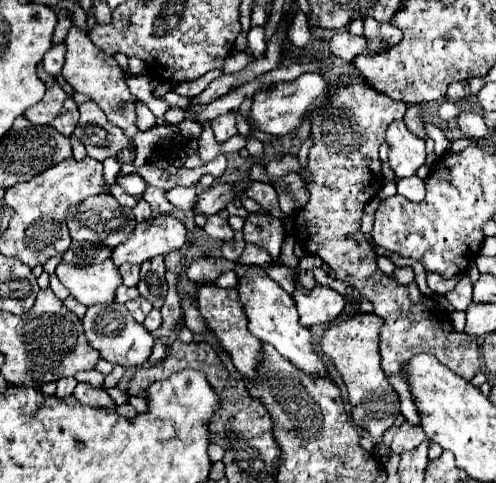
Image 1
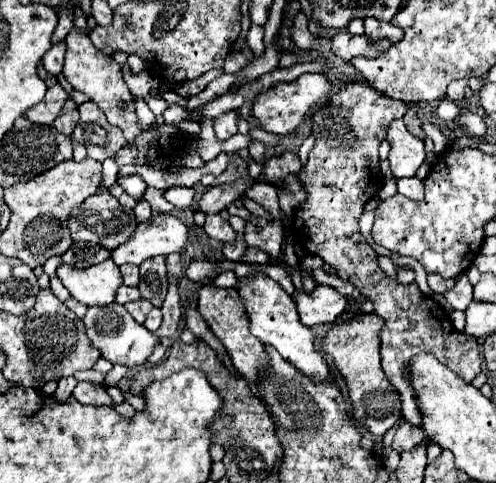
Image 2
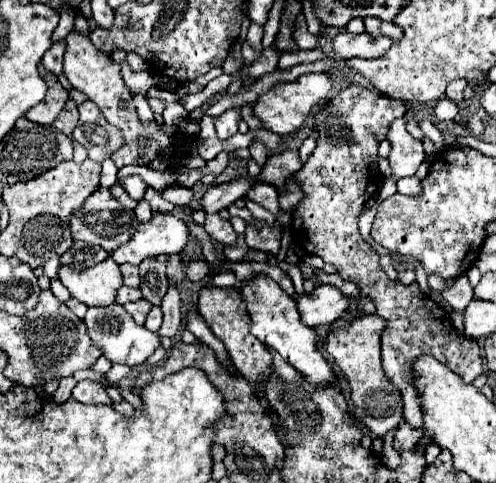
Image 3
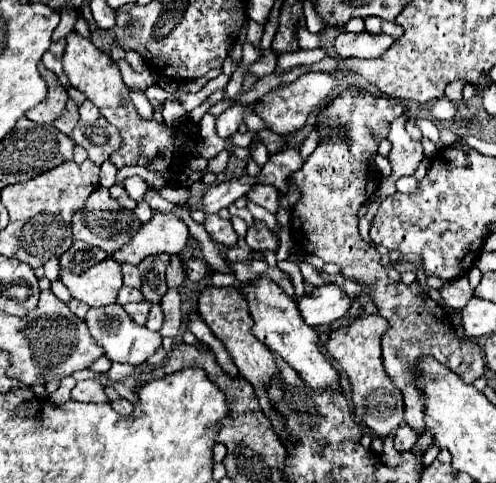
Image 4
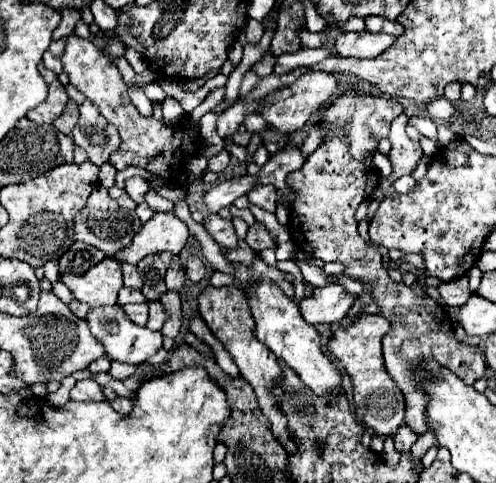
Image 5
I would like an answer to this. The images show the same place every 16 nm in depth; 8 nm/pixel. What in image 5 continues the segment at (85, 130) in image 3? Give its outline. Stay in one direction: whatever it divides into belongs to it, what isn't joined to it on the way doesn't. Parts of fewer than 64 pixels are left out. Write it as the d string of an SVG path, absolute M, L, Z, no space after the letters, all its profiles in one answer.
M86 100L80 106L80 120L72 130L72 140L88 152L88 158L102 166L114 150L120 146L118 130L98 112L98 108Z

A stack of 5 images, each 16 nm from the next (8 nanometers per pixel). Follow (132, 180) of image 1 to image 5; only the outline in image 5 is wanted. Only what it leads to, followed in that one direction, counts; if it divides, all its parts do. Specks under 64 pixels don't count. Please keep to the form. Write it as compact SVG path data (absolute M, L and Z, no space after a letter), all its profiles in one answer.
M132 176L132 178L128 178L124 184L126 184L124 190L130 194L130 198L132 198L136 204L140 204L140 202L144 200L144 194L150 190L150 184L148 184L144 178L140 178L140 176Z

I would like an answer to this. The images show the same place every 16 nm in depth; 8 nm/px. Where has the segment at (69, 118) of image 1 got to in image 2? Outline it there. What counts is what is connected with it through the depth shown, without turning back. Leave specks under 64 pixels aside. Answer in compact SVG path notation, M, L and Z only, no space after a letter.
M68 98L68 100L64 102L62 112L60 112L58 118L52 122L52 126L54 126L58 132L62 132L62 134L72 136L76 124L78 124L78 106L76 106L76 102L74 102L72 98Z

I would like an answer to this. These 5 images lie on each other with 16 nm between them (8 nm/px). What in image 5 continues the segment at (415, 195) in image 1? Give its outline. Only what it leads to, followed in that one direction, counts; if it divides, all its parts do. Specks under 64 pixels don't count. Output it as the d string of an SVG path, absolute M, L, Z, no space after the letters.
M402 176L402 178L398 178L394 182L394 186L396 186L396 192L408 194L408 192L414 192L416 190L416 180L412 176Z

